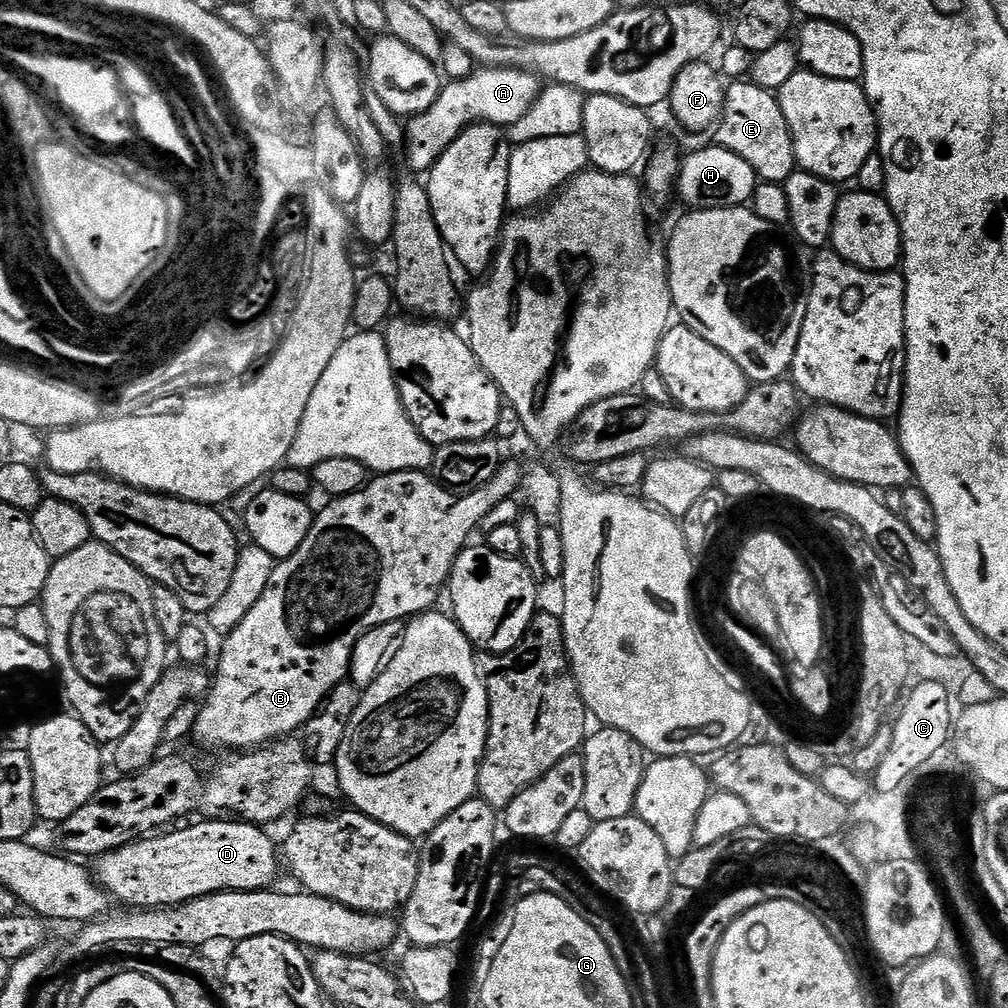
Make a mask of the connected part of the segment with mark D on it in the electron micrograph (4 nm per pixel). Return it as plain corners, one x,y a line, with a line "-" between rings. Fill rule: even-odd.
204,818
199,822
201,824
192,824
189,828
177,827
163,834
134,840
99,857
95,861
94,875
100,887
109,897
116,899
117,896
124,903
121,905
143,910
186,904
189,900
197,900
215,892
259,892
275,885
272,883
276,880
280,864
282,868
282,860
278,855
278,844
264,833
267,831
261,825
246,824
235,818

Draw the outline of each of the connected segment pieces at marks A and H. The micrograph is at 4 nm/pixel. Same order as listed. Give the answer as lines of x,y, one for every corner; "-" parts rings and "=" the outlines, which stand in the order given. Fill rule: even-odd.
477,67
469,77
445,83
430,110
411,117
406,124
408,164
416,172
427,173
436,160
466,128
474,124
496,124
507,129
509,124
526,118
542,91
541,77
521,68
=
719,146
700,148
683,157
678,177
678,196
688,203
689,209
738,208
752,199
758,183
756,172
730,150

